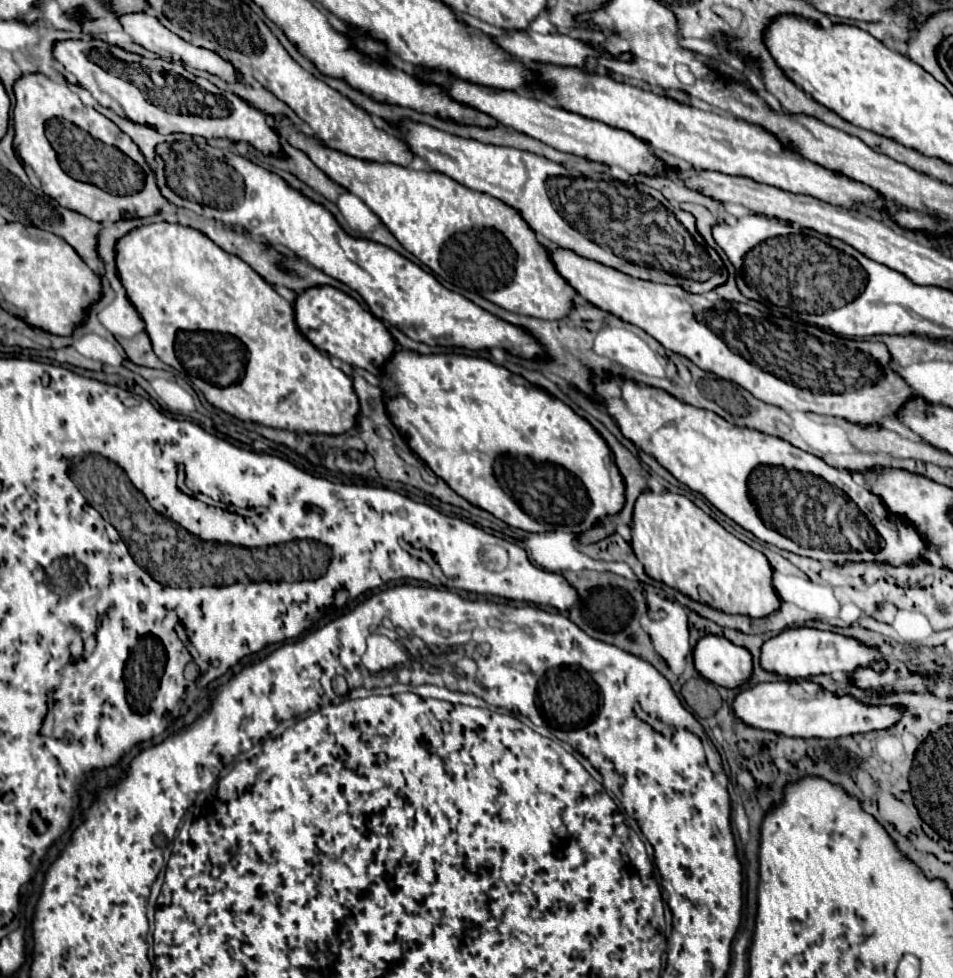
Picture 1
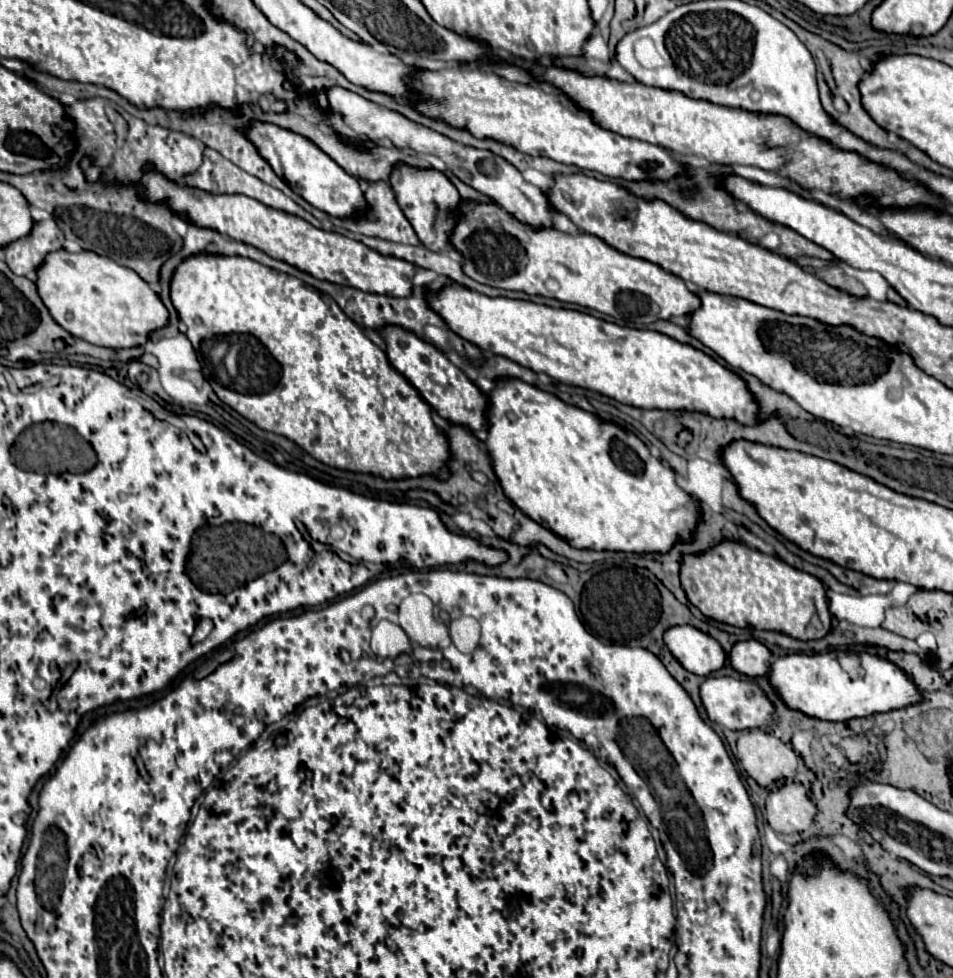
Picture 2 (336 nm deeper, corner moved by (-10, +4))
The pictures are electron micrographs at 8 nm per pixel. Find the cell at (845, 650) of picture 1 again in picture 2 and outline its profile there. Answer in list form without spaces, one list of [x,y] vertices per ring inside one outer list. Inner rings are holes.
[[[757,640],[737,642],[729,652],[731,666],[749,678],[765,676],[769,672],[769,656],[771,652]]]

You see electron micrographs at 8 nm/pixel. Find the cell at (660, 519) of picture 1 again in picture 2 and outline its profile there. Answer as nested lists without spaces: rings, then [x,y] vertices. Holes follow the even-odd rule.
[[[723,542],[701,556],[685,556],[681,584],[695,608],[729,626],[745,628],[747,622],[751,628],[789,634],[805,642],[825,638],[833,626],[827,586],[819,578],[739,542]],[[815,616],[817,622],[811,622]]]

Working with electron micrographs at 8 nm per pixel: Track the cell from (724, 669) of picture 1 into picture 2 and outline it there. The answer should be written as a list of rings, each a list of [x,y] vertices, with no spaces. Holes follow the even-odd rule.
[[[693,626],[669,628],[665,632],[665,646],[683,668],[699,676],[709,676],[725,662],[725,652],[719,642]]]

